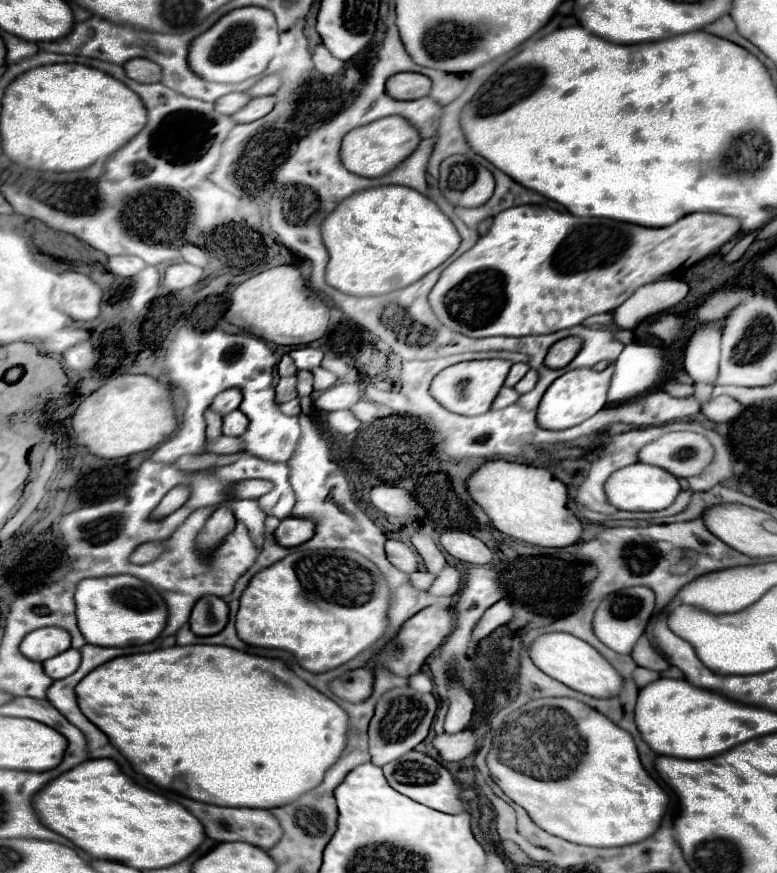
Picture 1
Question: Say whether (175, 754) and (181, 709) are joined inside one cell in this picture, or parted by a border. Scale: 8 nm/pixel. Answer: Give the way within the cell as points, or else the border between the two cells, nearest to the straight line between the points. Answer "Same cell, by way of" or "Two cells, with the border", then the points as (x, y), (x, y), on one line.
Same cell, by way of (180, 732)

